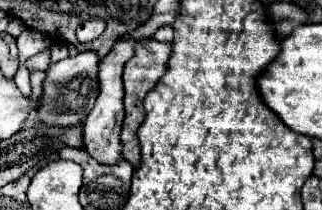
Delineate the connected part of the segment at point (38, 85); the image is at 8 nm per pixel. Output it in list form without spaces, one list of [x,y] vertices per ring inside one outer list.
[[[35,71],[30,75],[30,83],[32,88],[32,93],[30,98],[35,101],[41,95],[42,91],[42,84],[45,79],[45,72],[42,71]]]

